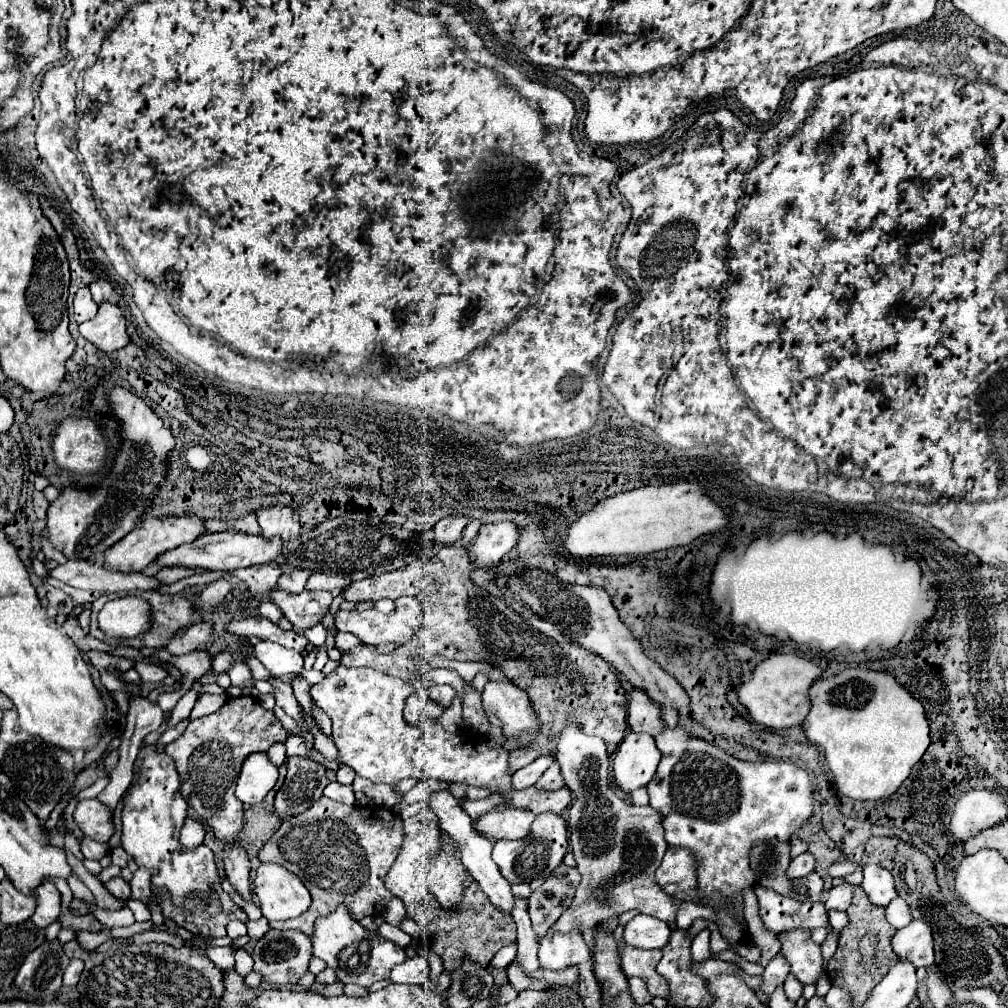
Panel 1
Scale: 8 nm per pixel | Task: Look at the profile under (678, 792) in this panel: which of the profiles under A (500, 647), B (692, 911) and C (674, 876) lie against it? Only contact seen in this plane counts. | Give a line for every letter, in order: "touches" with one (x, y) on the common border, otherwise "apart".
A: touches (627, 709)
B: touches (706, 906)
C: touches (695, 866)

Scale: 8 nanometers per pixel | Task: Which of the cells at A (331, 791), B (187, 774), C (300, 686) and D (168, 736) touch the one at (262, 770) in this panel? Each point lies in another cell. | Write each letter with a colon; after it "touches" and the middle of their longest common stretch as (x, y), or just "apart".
A: apart
B: touches (240, 772)
C: apart
D: apart

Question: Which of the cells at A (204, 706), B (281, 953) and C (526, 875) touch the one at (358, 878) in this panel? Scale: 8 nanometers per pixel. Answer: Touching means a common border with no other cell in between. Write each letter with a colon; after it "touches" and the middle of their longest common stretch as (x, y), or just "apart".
A: apart
B: touches (292, 930)
C: apart

